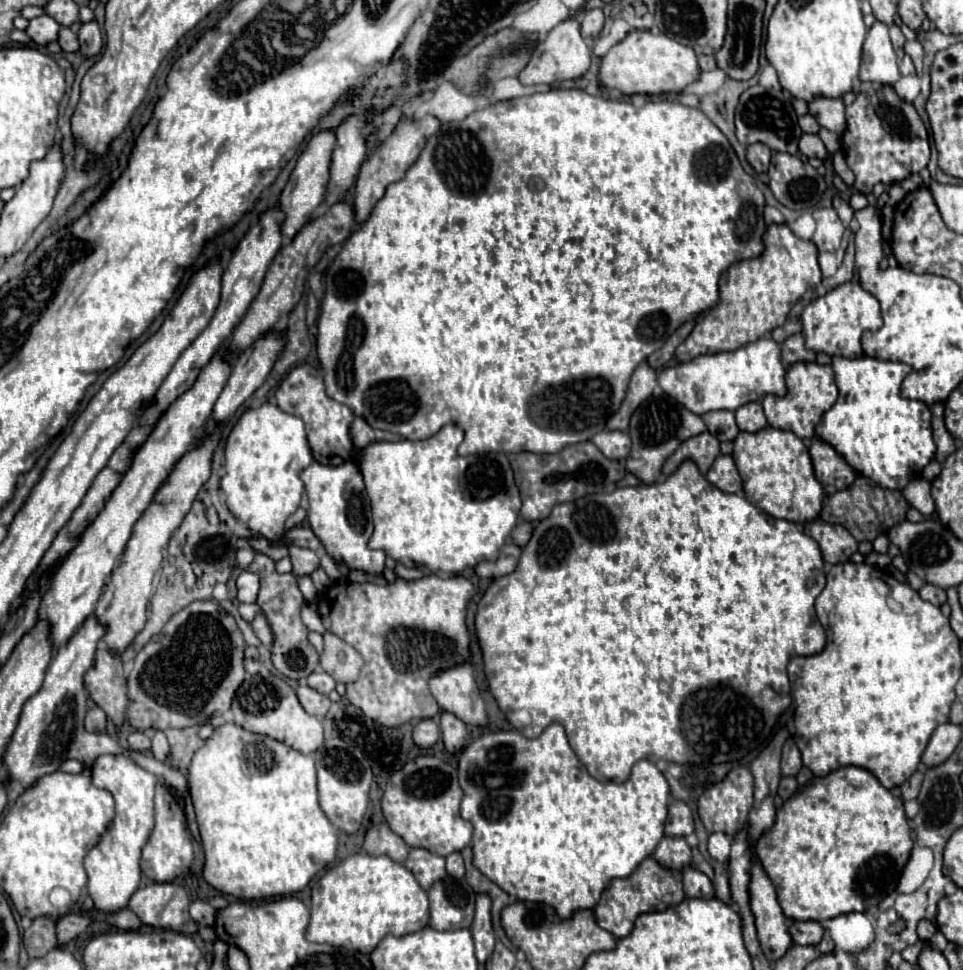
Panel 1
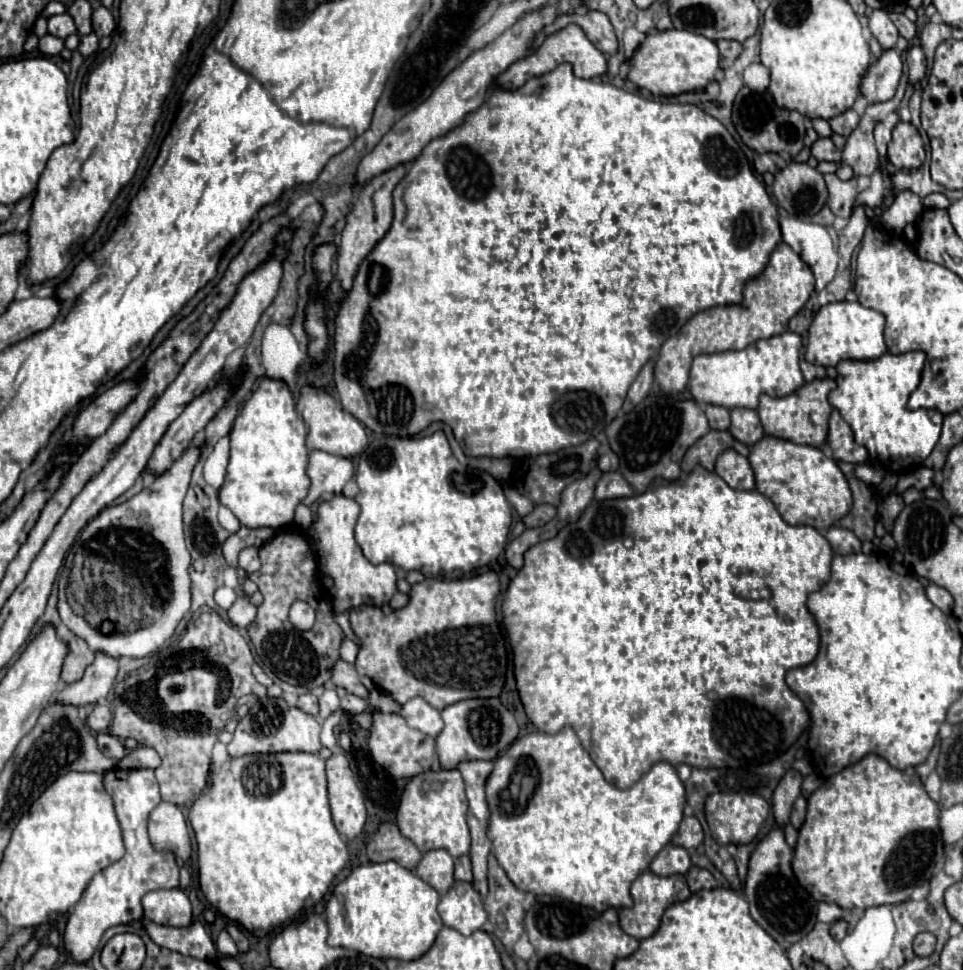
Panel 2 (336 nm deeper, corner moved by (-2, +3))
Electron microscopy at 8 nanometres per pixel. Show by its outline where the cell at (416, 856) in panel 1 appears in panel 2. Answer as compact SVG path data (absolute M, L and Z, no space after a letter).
M431 850L423 854L415 868L415 874L431 884L441 896L453 886L453 858L445 850Z

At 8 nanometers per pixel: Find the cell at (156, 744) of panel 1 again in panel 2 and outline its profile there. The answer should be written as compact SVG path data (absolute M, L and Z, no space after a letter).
M139 746L139 748L131 750L125 758L121 758L117 762L117 768L137 770L137 768L157 768L159 764L161 764L161 758L159 758L159 754L153 748Z

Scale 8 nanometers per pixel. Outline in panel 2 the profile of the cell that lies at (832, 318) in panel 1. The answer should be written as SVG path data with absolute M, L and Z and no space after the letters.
M833 302L823 306L809 328L809 344L805 350L805 360L819 364L819 366L837 366L841 360L877 360L887 352L885 340L883 340L883 328L885 318L871 310L861 306L859 302Z

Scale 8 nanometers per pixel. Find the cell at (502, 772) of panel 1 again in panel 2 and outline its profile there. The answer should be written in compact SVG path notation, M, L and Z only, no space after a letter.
M565 726L559 734L545 734L545 732L531 732L527 736L517 738L509 750L505 754L501 754L495 760L495 768L487 780L487 804L491 810L491 820L489 820L489 840L493 842L493 854L497 858L497 862L503 866L503 870L507 872L509 880L523 892L531 892L531 894L549 894L549 896L557 896L581 906L589 906L597 912L605 912L605 908L625 908L625 906L633 906L633 898L629 894L629 886L631 882L649 868L651 860L659 854L659 850L663 846L667 846L671 842L671 836L677 832L679 822L683 818L683 808L685 808L685 786L677 776L675 766L671 766L669 762L657 762L633 788L621 790L613 784L609 784L601 770L595 766L595 762L591 760L591 756L587 754L587 750L581 746L575 730L571 726Z

